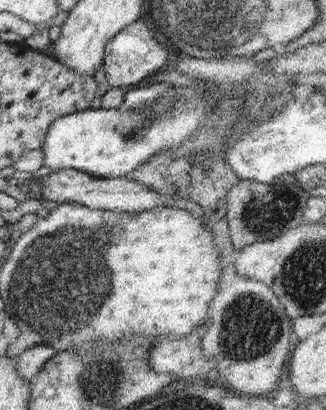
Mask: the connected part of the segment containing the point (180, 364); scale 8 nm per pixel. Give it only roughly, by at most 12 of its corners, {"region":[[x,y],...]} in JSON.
{"region":[[209,327],[181,338],[159,338],[149,350],[155,371],[173,381],[215,368],[201,349]]}

